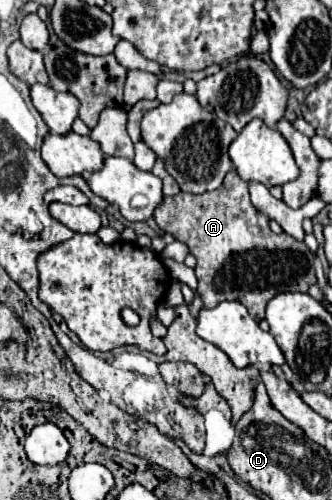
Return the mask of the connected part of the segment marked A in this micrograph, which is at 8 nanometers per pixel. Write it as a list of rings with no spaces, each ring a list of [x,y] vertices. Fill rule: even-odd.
[[[234,168],[226,174],[218,190],[166,196],[154,212],[154,220],[162,232],[184,242],[190,254],[196,256],[196,292],[206,308],[214,308],[224,300],[238,300],[260,322],[264,320],[266,302],[278,294],[278,290],[308,292],[308,286],[316,282],[312,266],[314,254],[304,242],[270,230],[268,216],[252,206],[248,182],[244,182]],[[252,250],[256,250],[256,254],[248,254]]]

